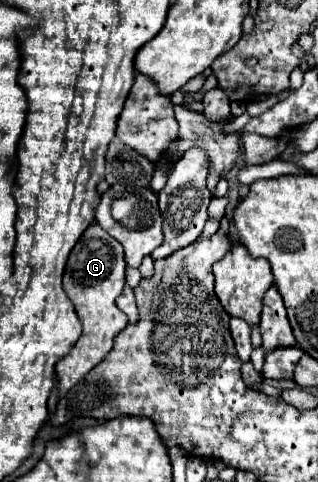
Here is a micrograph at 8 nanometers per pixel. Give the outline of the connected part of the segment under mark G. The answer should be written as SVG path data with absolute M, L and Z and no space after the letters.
M92 222L82 238L70 252L64 272L64 290L76 306L76 314L82 320L82 336L70 348L66 356L56 364L58 374L58 392L64 396L74 384L78 384L100 360L112 350L114 336L128 324L128 316L116 306L116 298L124 288L124 248L114 240L100 224Z

